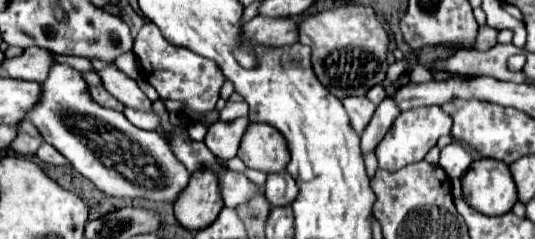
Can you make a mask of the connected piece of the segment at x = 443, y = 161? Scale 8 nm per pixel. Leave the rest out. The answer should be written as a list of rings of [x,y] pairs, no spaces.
[[[454,139],[448,147],[442,149],[438,165],[452,179],[452,187],[460,187],[460,177],[468,171],[468,167],[472,165],[472,161],[474,161],[474,157],[472,157],[470,149],[464,143],[460,143],[460,141]]]

